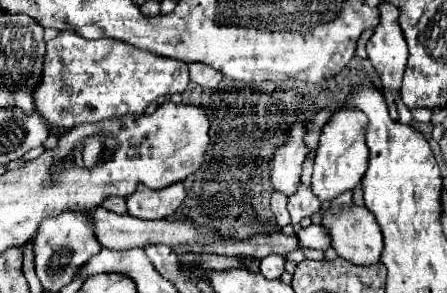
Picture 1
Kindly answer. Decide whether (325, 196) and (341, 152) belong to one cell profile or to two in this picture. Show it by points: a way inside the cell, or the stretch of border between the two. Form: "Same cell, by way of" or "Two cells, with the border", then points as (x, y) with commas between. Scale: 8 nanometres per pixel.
Same cell, by way of (328, 195), (332, 166), (335, 155)

